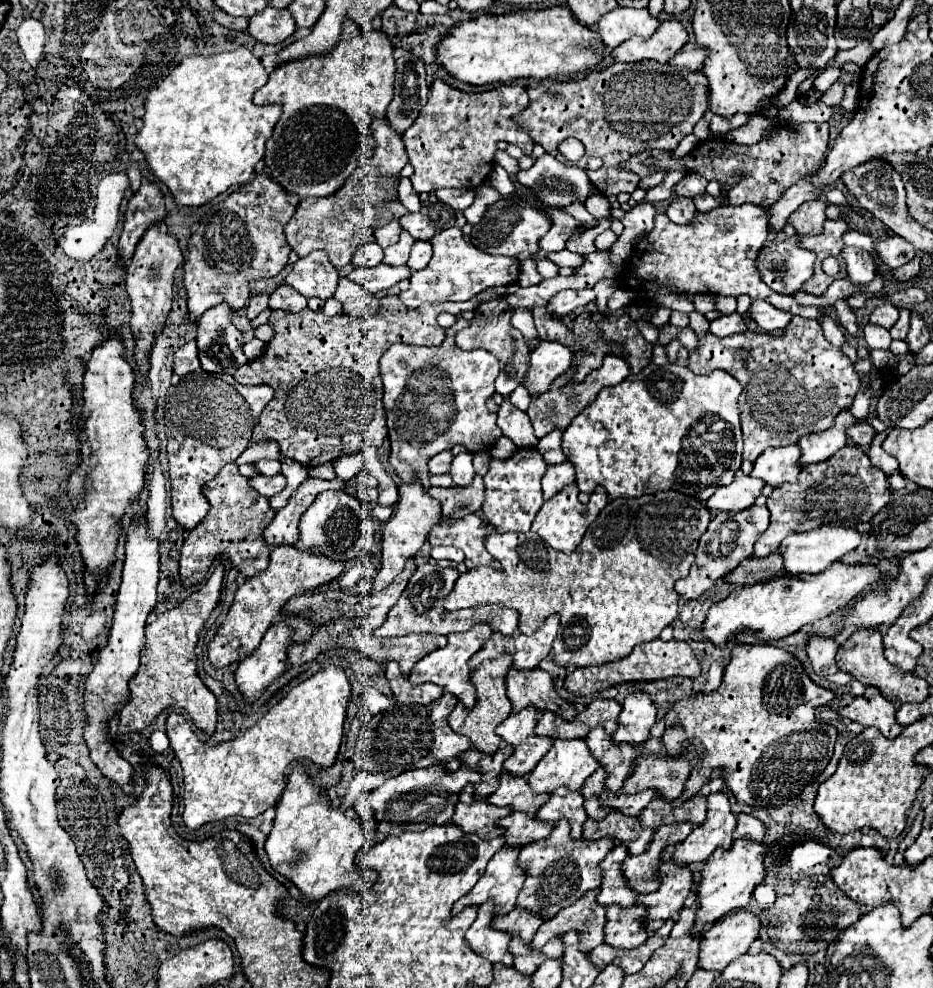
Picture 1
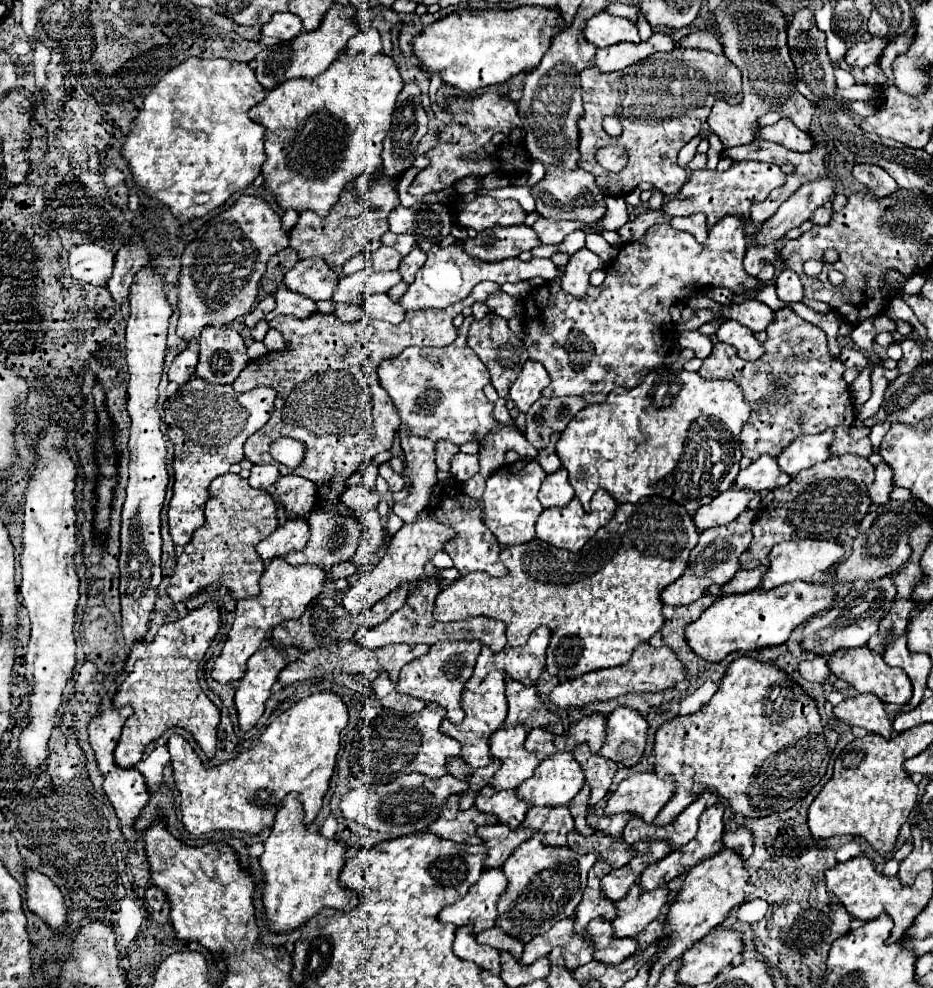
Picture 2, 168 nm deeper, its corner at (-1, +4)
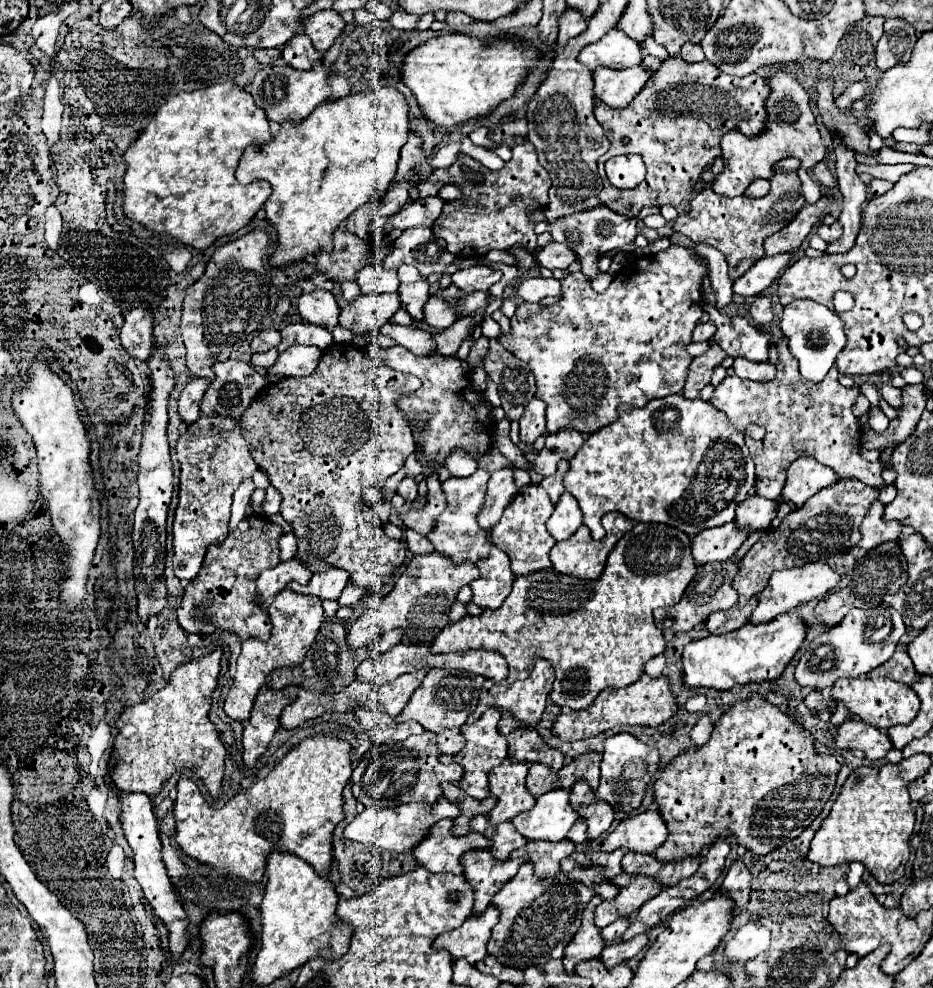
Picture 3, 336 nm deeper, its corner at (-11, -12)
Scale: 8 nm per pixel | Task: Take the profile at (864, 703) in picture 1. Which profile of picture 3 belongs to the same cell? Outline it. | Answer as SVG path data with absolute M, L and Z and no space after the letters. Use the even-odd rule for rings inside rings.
M861 720L843 722L837 728L837 734L829 746L839 748L839 750L843 750L843 748L863 750L865 758L869 758L869 760L881 760L893 748L887 734L879 732L877 728L871 728L869 724L865 724Z

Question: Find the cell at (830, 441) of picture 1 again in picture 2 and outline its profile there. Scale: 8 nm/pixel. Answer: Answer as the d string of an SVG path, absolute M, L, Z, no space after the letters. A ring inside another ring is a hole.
M825 430L817 436L799 436L791 442L789 448L785 448L779 458L777 464L783 472L787 472L789 476L799 474L805 468L811 468L817 462L825 462L831 456L831 440L835 438L835 432Z

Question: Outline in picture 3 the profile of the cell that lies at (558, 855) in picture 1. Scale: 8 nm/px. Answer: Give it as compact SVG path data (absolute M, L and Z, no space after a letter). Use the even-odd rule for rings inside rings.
M525 862L519 872L493 896L495 908L501 916L493 926L487 954L501 960L501 964L517 970L541 966L549 960L561 958L565 946L581 926L585 904L593 898L593 890L583 884L567 884L563 874L549 880L539 880L533 874L533 864Z

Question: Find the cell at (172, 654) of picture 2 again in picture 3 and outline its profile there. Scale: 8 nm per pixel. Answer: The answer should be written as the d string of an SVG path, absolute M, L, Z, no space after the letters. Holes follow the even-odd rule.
M215 650L209 656L181 664L171 674L171 680L163 690L155 692L155 696L151 700L137 704L121 714L121 718L117 720L119 734L115 738L115 750L113 750L115 756L111 756L111 762L109 762L111 764L109 780L117 790L157 796L163 788L163 782L169 780L175 770L189 768L189 770L195 770L195 774L207 786L211 798L213 800L219 798L221 780L223 780L223 758L227 752L225 752L223 742L219 740L219 732L207 718L207 712L211 708L211 694L213 694L213 690L217 686L217 678L219 678L219 660L221 660L221 650Z

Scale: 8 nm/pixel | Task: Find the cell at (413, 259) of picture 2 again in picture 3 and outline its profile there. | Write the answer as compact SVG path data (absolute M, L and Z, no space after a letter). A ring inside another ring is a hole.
M413 282L401 284L397 294L401 296L401 308L415 320L421 322L425 316L425 304L429 302L429 284L427 282Z

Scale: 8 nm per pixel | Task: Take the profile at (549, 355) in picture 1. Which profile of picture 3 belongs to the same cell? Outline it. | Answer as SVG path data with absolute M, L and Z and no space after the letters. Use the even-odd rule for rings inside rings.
M533 398L523 412L523 418L519 420L521 426L521 442L525 444L533 444L539 436L545 434L545 402L541 402L539 398Z

